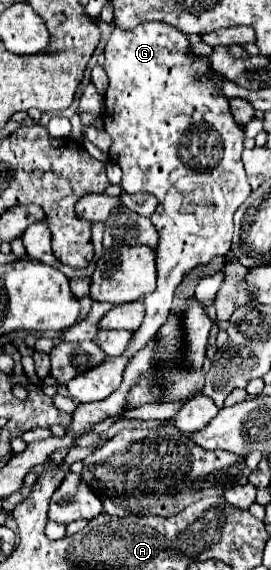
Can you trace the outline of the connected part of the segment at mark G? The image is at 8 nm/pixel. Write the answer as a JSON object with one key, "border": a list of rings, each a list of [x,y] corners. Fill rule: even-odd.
{"border":[[[141,23],[131,31],[115,29],[107,47],[105,47],[105,73],[109,77],[109,89],[105,93],[105,111],[103,125],[111,135],[111,161],[115,161],[121,171],[121,187],[125,193],[133,191],[149,191],[157,197],[159,205],[151,215],[153,225],[159,233],[157,245],[157,289],[143,299],[145,303],[145,319],[141,327],[133,333],[127,351],[119,357],[109,357],[103,363],[79,373],[75,379],[67,383],[69,397],[77,403],[103,401],[111,393],[117,391],[123,381],[123,371],[131,361],[131,355],[137,355],[149,339],[157,333],[157,329],[165,323],[171,301],[177,285],[183,275],[197,265],[207,265],[217,255],[227,255],[231,249],[233,237],[233,213],[245,203],[251,193],[247,175],[243,171],[243,141],[245,129],[235,123],[229,107],[229,99],[219,91],[219,83],[223,77],[211,71],[209,55],[197,55],[191,51],[189,37],[171,27],[169,23]]]}

